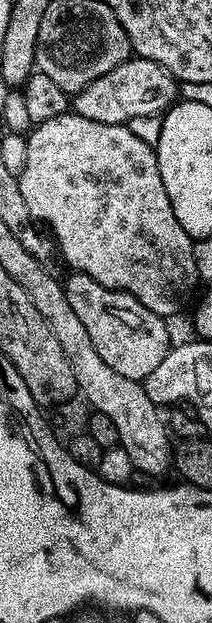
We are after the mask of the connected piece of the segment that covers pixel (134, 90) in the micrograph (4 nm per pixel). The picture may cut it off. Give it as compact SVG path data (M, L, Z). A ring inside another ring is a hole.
M132 56L127 62L118 64L114 72L106 72L106 76L83 87L82 92L71 99L70 106L75 113L86 116L86 120L123 126L135 123L135 118L148 118L151 114L163 115L175 105L179 94L178 80L162 64L149 58Z

